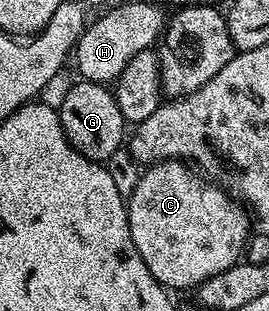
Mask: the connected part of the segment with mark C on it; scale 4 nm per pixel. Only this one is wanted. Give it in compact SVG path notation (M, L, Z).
M167 158L165 162L147 165L143 170L146 171L139 176L134 191L128 194L126 215L132 244L136 244L140 260L148 264L148 272L152 272L159 284L170 292L193 291L204 280L239 265L246 244L252 237L251 215L245 205L239 204L221 186L203 177L193 165L179 159Z

